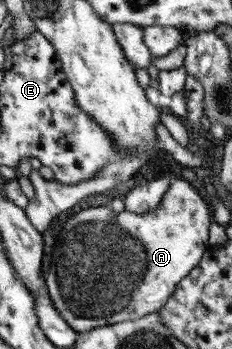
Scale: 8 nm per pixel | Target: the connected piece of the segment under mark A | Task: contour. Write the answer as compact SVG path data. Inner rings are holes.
M176 175L153 212L137 214L125 209L117 214L97 207L67 218L46 278L51 299L61 317L79 333L86 333L104 325L137 321L159 311L176 293L181 279L205 256L207 225L211 223L209 209L211 205L207 205L187 181Z

